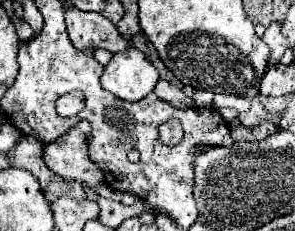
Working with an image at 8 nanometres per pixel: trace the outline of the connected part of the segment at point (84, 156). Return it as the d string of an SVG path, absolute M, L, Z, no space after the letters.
M78 122L70 132L66 132L58 142L44 148L44 162L52 172L66 180L78 180L90 184L92 188L104 182L104 172L88 154L88 132L90 122Z

